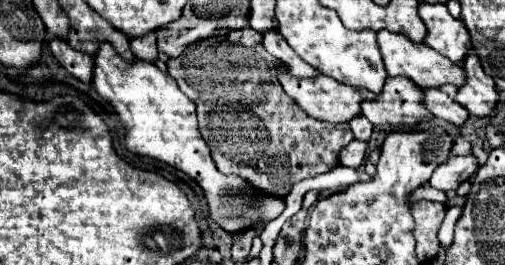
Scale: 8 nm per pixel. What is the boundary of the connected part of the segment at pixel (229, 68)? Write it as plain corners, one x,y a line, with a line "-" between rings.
243,27
225,37
211,37
189,45
179,57
167,61
167,69
179,89
195,101
199,133
207,139
217,169
225,175
243,177
261,195
283,199
297,181
335,169
339,165
339,151
353,141
353,133
351,129
339,129
335,123
307,117
307,113
283,93
275,77
277,63
279,61
263,49
259,33
251,27

